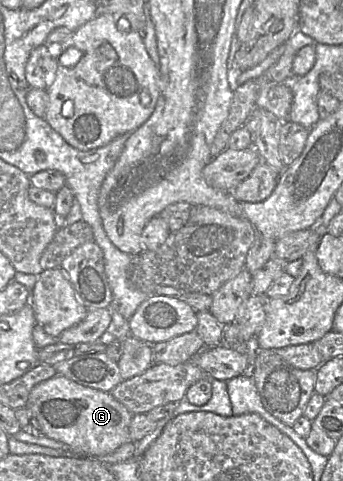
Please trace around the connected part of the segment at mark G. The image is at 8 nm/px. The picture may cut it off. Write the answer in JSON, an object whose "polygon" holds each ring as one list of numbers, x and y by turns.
{"polygon":[[63,375,37,384,29,394,26,408,37,418,46,437,66,444,77,455,103,456,132,442,129,427,133,414,123,404,110,392,85,387]]}

